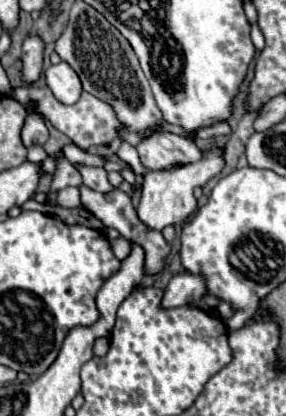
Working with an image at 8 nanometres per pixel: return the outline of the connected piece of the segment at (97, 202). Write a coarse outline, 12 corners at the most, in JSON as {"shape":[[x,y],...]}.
{"shape":[[80,186],[82,204],[108,228],[144,248],[146,272],[160,272],[170,252],[132,198]]}

